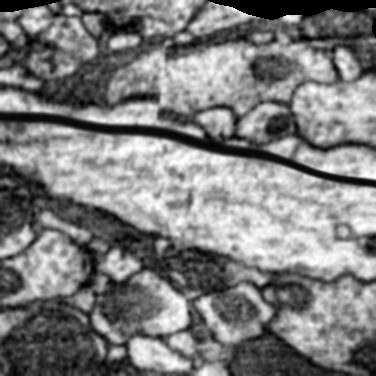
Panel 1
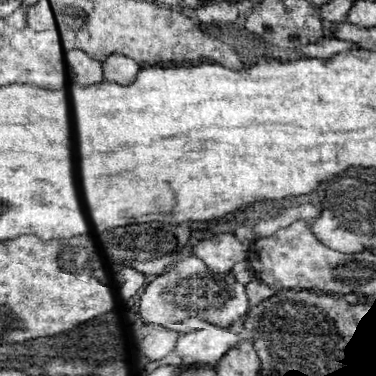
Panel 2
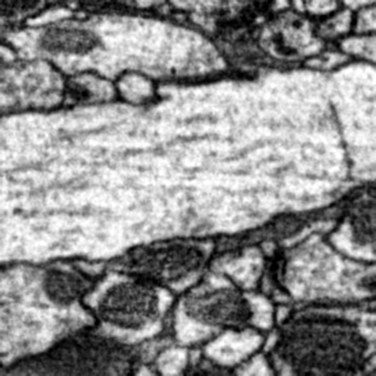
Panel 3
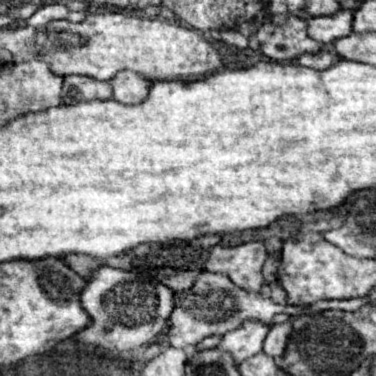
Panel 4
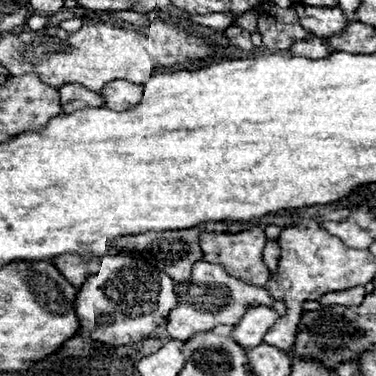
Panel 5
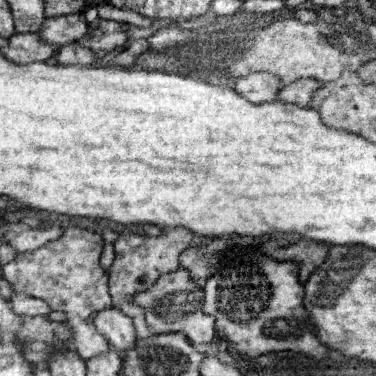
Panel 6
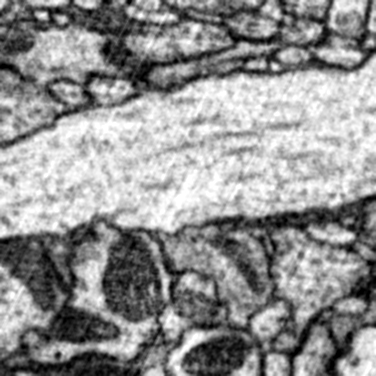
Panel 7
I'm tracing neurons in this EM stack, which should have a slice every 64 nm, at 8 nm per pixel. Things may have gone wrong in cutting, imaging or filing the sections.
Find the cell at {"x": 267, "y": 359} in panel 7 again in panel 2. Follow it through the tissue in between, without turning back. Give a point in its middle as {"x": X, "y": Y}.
{"x": 239, "y": 370}

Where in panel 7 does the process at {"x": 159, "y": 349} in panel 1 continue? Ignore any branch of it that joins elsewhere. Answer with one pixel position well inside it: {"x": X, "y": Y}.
{"x": 269, "y": 322}

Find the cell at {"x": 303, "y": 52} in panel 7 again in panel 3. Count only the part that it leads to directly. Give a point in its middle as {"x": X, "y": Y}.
{"x": 329, "y": 60}

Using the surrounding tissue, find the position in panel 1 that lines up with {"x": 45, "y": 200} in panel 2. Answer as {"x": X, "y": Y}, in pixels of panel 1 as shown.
{"x": 333, "y": 236}

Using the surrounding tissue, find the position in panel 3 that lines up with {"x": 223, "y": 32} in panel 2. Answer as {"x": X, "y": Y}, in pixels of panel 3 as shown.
{"x": 239, "y": 47}

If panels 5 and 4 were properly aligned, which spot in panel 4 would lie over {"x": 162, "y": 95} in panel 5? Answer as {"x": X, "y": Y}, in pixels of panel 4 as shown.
{"x": 161, "y": 103}

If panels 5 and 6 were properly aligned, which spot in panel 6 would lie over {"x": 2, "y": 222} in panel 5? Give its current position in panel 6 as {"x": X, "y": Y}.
{"x": 372, "y": 214}

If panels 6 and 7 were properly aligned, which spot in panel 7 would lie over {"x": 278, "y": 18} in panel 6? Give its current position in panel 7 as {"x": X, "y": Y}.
{"x": 97, "y": 18}

